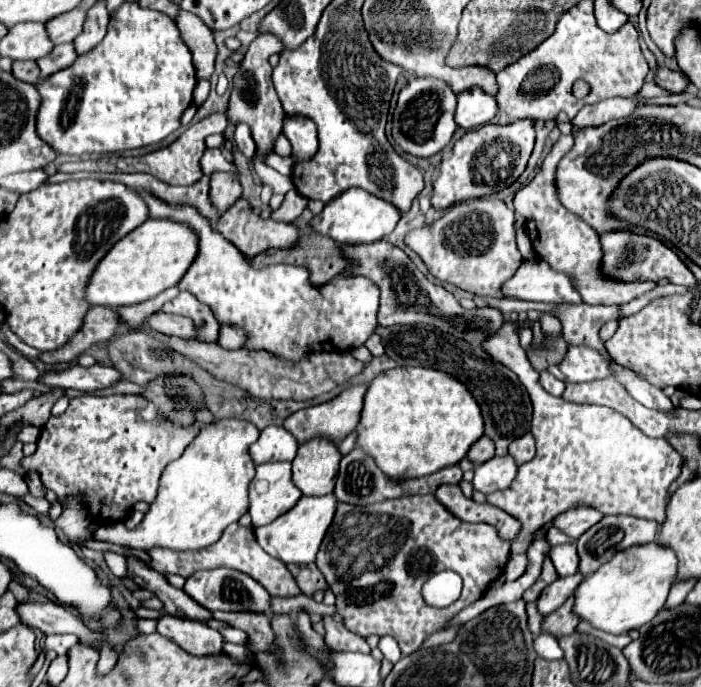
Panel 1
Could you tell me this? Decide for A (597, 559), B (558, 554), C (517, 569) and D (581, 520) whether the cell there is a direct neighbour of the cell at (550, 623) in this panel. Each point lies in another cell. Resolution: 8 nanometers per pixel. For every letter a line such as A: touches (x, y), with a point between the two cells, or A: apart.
A: apart
B: apart
C: apart
D: apart

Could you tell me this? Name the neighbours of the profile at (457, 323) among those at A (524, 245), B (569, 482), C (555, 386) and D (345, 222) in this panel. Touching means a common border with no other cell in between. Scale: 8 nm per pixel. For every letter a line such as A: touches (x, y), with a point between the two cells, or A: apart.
A: apart
B: touches (492, 332)
C: apart
D: touches (363, 243)

